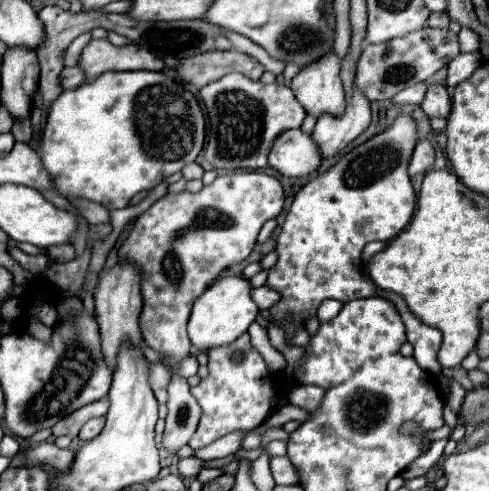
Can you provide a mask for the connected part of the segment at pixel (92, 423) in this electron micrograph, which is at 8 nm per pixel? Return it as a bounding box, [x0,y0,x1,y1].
[79,416,105,440]

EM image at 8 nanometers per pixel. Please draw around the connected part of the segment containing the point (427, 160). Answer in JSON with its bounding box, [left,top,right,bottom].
[409,140,435,176]

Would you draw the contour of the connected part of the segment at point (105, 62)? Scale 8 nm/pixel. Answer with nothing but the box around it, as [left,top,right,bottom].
[79,40,165,80]

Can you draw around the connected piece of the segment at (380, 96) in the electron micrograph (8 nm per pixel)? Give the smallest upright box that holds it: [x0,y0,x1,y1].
[355,26,461,102]

